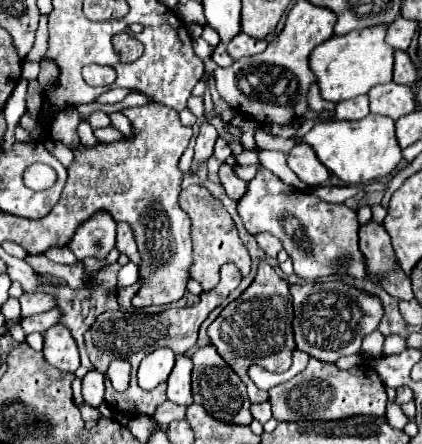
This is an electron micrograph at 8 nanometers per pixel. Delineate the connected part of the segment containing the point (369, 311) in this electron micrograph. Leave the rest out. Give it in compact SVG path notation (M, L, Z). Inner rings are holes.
M308 282L290 286L294 298L294 340L296 348L324 362L336 362L340 356L360 352L362 338L378 328L382 320L382 302L342 282Z

